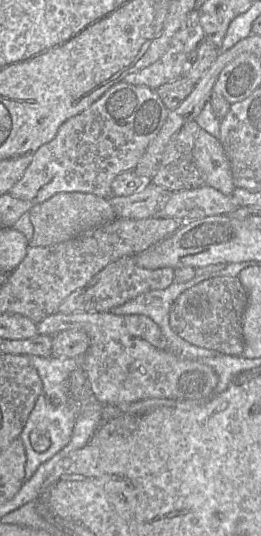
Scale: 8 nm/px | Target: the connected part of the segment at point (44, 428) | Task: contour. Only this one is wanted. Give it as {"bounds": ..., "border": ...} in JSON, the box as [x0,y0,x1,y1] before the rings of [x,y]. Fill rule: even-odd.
{"bounds":[19,356,78,482],"border":[[[25,356],[27,356],[38,372],[42,381],[42,393],[38,397],[19,436],[26,454],[24,482],[28,481],[34,475],[41,464],[50,460],[68,445],[78,416],[78,405],[72,400],[68,391],[69,376],[78,365],[76,359],[55,356]],[[45,436],[47,436],[47,440]],[[37,440],[43,441],[44,444],[38,447],[38,444],[35,444]]]}

